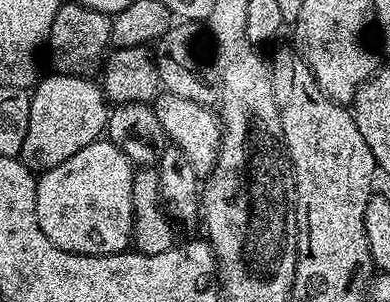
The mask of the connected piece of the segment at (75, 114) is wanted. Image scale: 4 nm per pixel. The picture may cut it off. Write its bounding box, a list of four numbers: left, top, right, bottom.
[20,71,108,175]

